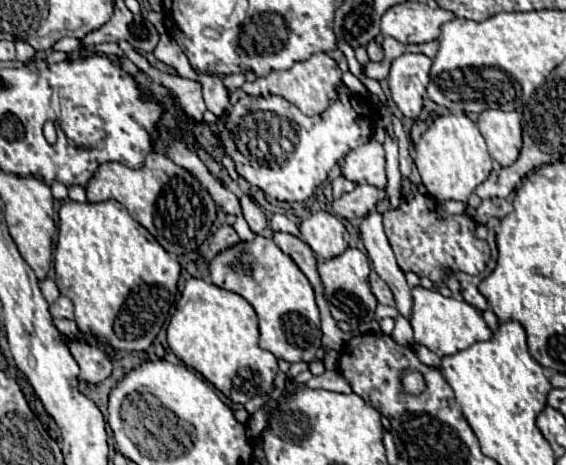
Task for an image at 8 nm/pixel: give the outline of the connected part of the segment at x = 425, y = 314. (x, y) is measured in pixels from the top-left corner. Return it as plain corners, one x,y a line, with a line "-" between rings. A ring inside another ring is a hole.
423,286
411,288
411,294
413,294
413,310
411,310
409,322
415,332
413,340
417,344
427,346
437,356
443,358
443,356
449,356
449,354
469,348
473,342
491,338
491,330
485,324
485,320
481,318
481,314
465,300
445,298
437,290
427,290

